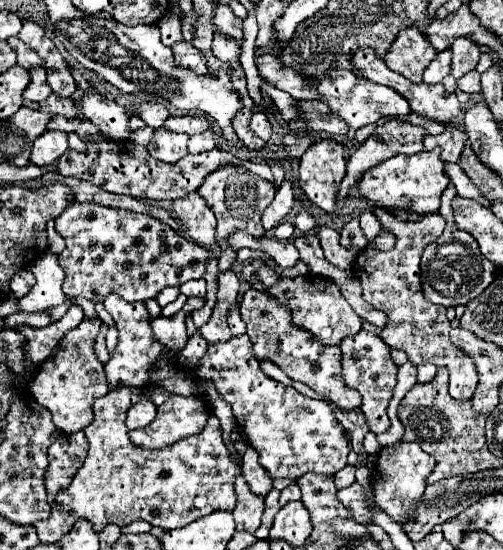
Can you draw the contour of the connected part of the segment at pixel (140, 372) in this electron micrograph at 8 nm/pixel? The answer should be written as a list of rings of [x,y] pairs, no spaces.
[[[114,293],[108,295],[108,299],[104,299],[104,307],[106,311],[112,315],[116,329],[118,329],[118,347],[114,349],[110,361],[104,365],[106,369],[106,377],[110,381],[110,387],[114,389],[116,385],[132,385],[132,387],[144,387],[148,381],[148,371],[150,367],[156,363],[158,355],[166,355],[168,359],[172,359],[174,363],[178,361],[176,355],[172,351],[168,351],[164,345],[160,345],[154,335],[152,329],[148,325],[150,315],[144,307],[144,303],[128,303],[122,297],[116,297]]]

